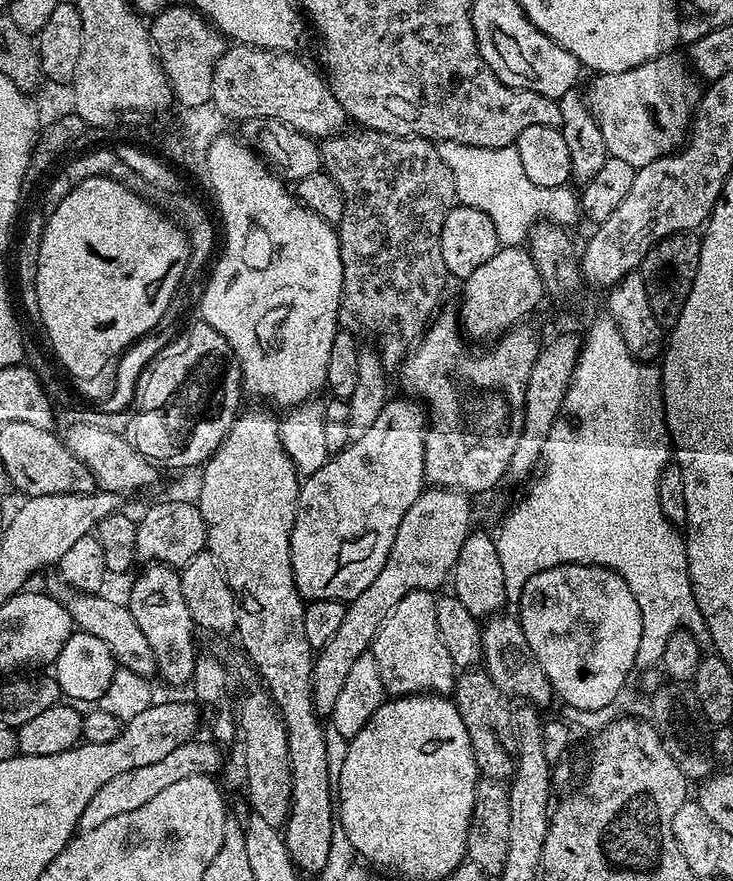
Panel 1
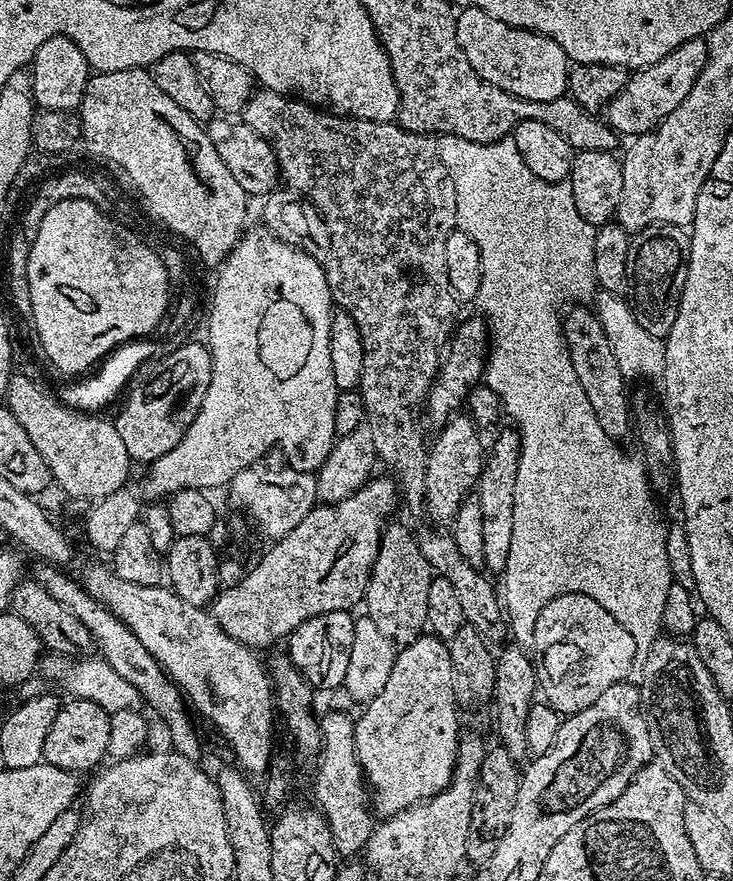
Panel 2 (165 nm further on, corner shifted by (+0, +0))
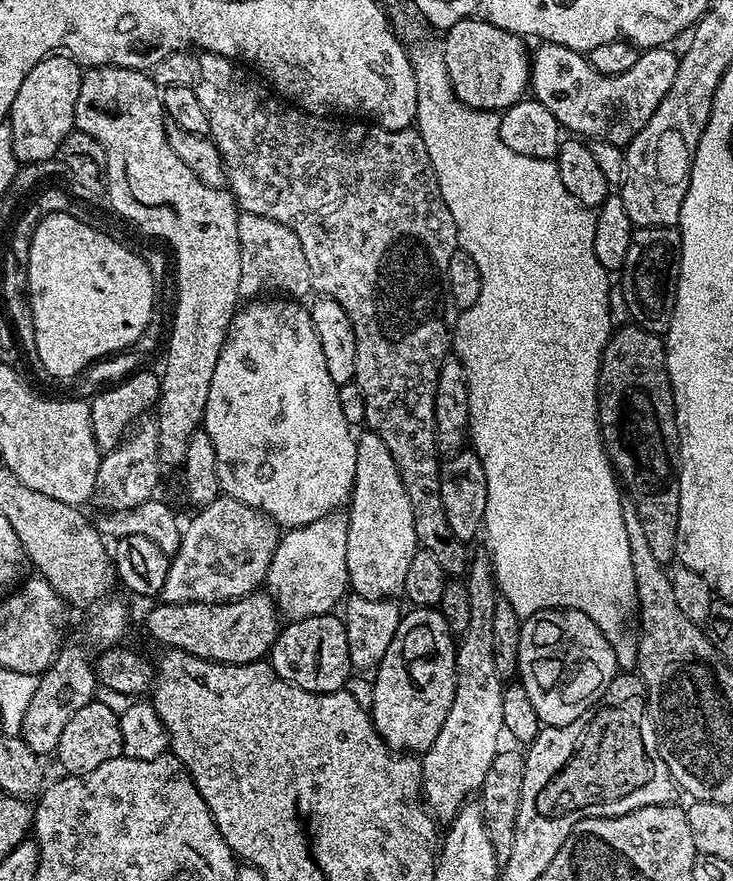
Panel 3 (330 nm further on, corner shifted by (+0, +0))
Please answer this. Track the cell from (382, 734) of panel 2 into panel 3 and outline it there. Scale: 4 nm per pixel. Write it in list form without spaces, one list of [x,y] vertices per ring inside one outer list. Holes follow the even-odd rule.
[[[413,607],[408,611],[401,615],[400,625],[394,634],[394,642],[390,642],[390,650],[386,650],[375,669],[376,681],[372,684],[370,715],[373,726],[378,730],[380,737],[388,743],[389,748],[423,754],[430,746],[434,746],[434,738],[438,738],[438,730],[442,730],[442,722],[446,722],[446,714],[450,714],[450,706],[454,702],[456,644],[454,634],[439,610]]]

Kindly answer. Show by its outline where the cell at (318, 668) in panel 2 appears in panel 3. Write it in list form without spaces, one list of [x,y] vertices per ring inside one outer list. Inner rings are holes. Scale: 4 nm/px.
[[[339,615],[315,616],[285,623],[281,627],[270,653],[272,669],[286,682],[298,686],[307,692],[339,692],[345,687],[348,675],[354,672],[350,662],[350,646],[346,638],[344,621]]]

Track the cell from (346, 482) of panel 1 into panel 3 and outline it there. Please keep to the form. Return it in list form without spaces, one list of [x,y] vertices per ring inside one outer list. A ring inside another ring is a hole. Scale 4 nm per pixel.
[[[260,590],[242,596],[239,600],[229,600],[227,604],[157,604],[157,608],[148,612],[148,632],[158,643],[189,652],[203,660],[217,660],[223,664],[249,664],[265,659],[271,653],[272,644],[282,627],[276,603],[271,596]]]

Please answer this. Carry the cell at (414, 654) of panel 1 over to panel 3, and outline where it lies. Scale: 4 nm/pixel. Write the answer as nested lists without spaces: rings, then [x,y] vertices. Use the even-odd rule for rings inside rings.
[[[364,430],[356,436],[356,477],[352,483],[352,494],[350,503],[346,508],[348,518],[348,533],[346,534],[346,570],[348,571],[348,583],[351,591],[358,596],[369,596],[375,600],[381,598],[392,598],[401,591],[406,582],[406,569],[410,567],[410,562],[414,558],[414,554],[418,551],[418,541],[416,531],[414,530],[414,510],[410,510],[410,498],[406,498],[406,486],[402,486],[402,478],[398,474],[398,466],[394,466],[394,458],[390,458],[390,450],[386,447],[386,442],[382,442],[382,438],[378,438],[378,434]]]

